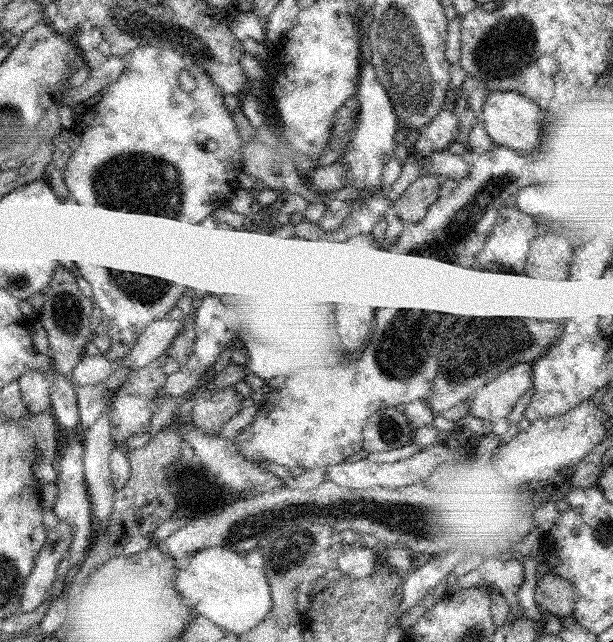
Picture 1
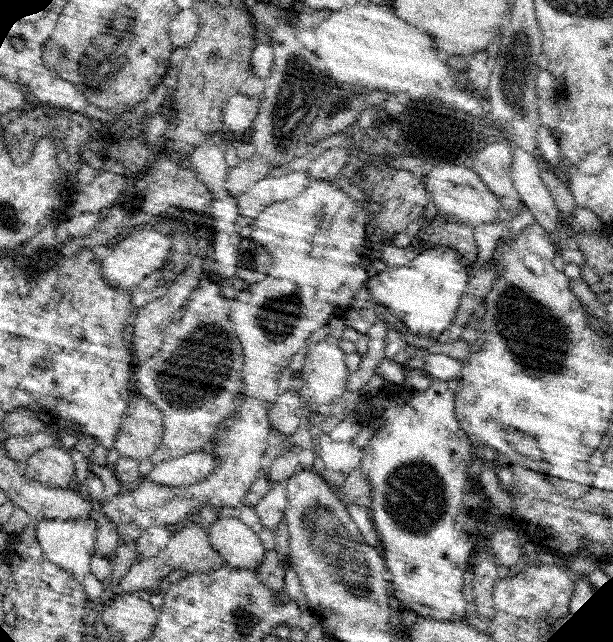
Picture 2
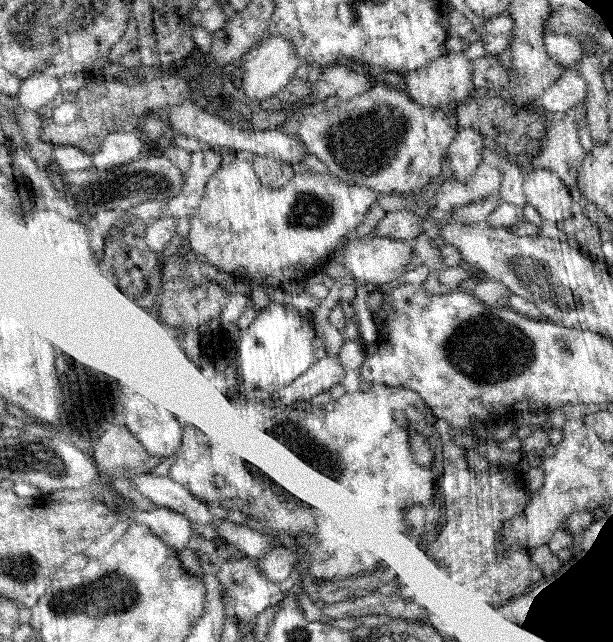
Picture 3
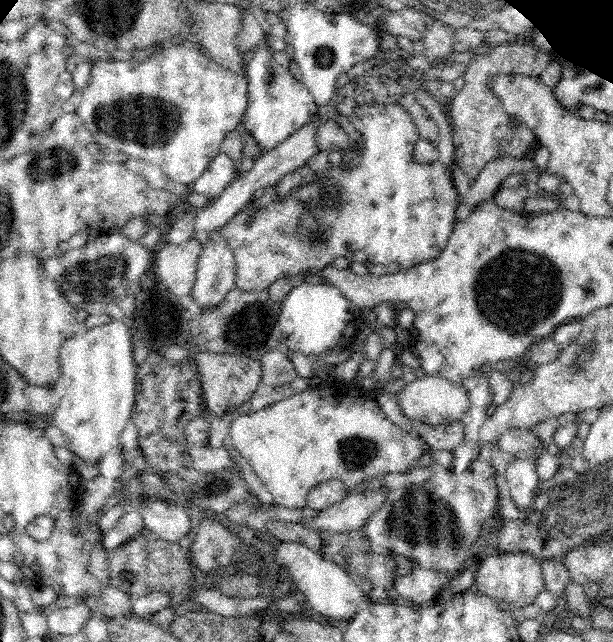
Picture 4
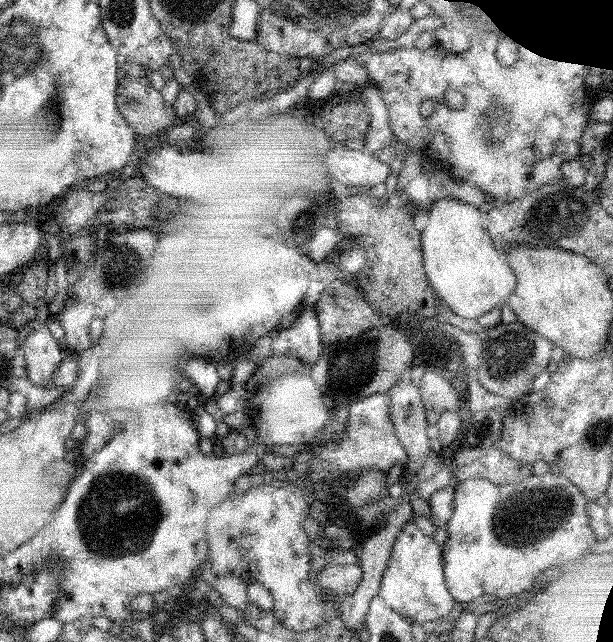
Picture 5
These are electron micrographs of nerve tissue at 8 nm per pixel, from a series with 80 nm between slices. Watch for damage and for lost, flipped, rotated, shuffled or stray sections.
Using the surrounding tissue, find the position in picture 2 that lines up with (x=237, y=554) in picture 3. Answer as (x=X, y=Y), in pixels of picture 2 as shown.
(x=606, y=288)

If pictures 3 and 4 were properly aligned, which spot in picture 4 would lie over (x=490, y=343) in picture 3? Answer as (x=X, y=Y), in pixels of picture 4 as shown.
(x=519, y=295)

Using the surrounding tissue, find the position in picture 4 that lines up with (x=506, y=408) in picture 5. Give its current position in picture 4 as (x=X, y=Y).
(x=121, y=228)

